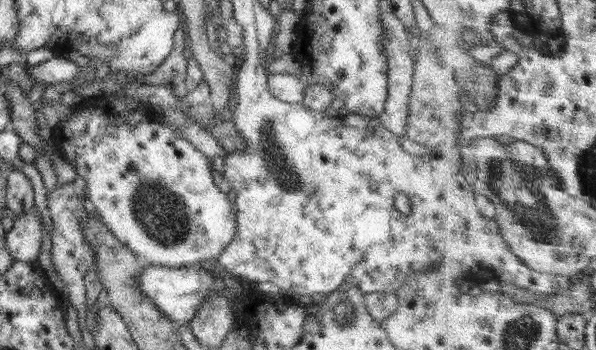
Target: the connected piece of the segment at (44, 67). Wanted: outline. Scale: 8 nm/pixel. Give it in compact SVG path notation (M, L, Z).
M52 57L41 64L27 67L29 78L35 84L50 85L56 82L73 82L79 74L79 66L67 58Z

